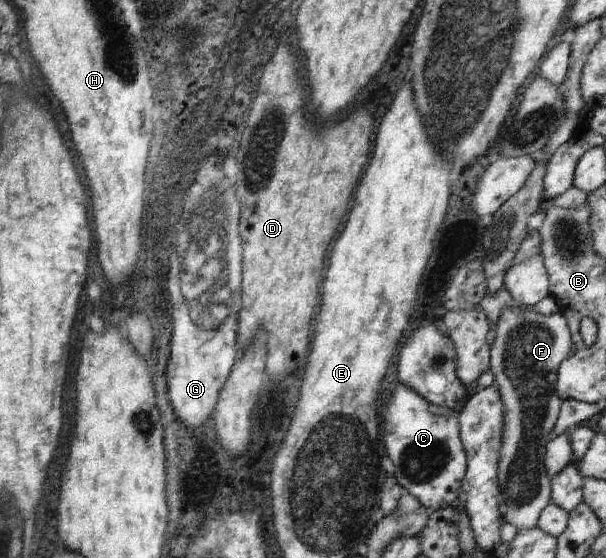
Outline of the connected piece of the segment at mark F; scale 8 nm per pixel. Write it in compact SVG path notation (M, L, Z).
M514 306L501 311L496 325L495 342L490 346L490 370L493 372L497 391L501 395L501 403L505 407L498 475L504 506L502 517L504 523L511 523L518 531L523 531L523 529L537 527L541 511L551 502L551 476L546 469L545 455L555 437L553 427L563 403L563 400L557 397L555 383L557 383L559 365L573 355L574 343L568 321L561 311L551 315L541 315L534 311L533 307Z

